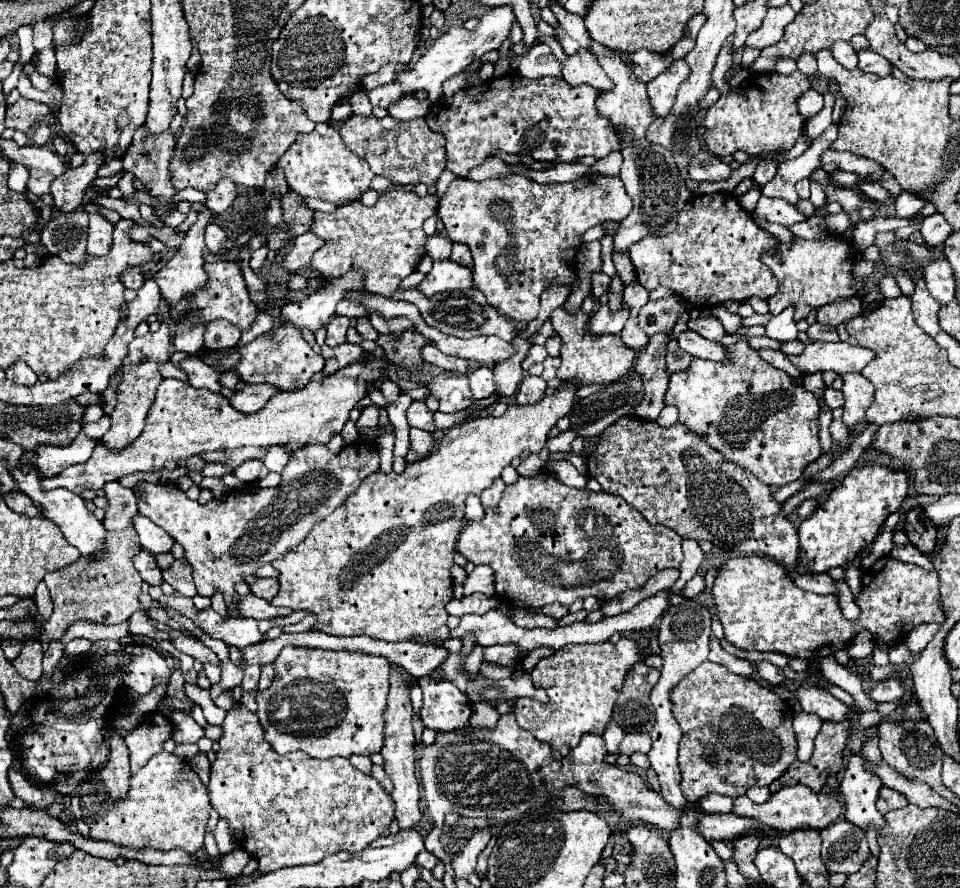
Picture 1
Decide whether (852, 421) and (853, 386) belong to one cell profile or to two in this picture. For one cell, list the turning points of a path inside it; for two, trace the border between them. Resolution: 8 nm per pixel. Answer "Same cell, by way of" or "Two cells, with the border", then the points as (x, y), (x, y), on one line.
Same cell, by way of (854, 404)

